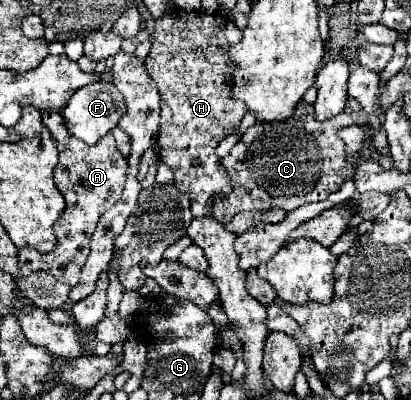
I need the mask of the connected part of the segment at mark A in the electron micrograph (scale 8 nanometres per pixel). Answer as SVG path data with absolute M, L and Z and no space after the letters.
M43 112L43 124L49 128L49 132L57 138L57 150L59 150L59 164L55 166L53 178L55 186L59 192L65 196L67 208L61 214L61 218L55 222L55 238L57 238L57 248L49 254L42 254L32 247L18 249L19 266L21 272L27 276L37 270L45 270L53 274L59 282L67 286L77 286L81 266L87 260L89 254L89 240L93 236L93 230L97 222L101 220L103 212L117 202L121 196L123 184L125 184L125 158L115 146L115 140L111 134L101 138L95 146L87 146L81 142L77 136L69 132L65 126L65 118L59 112Z

